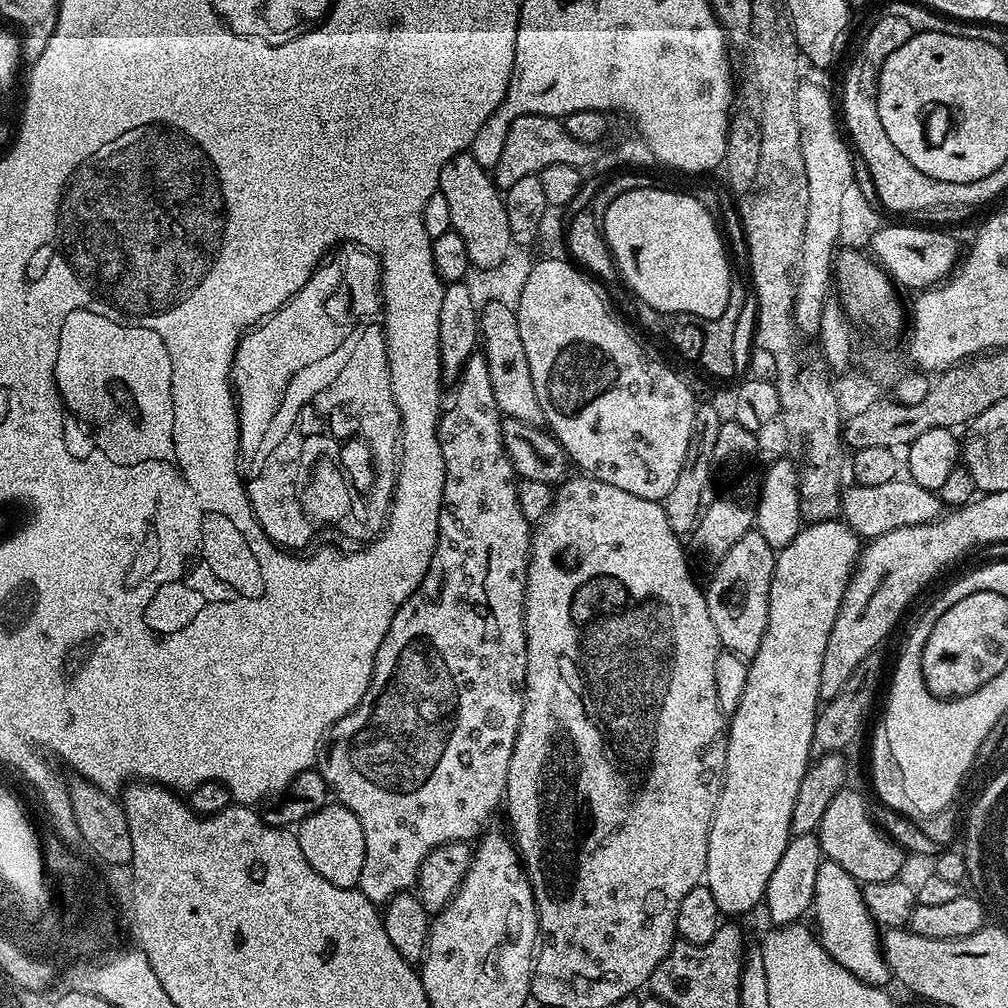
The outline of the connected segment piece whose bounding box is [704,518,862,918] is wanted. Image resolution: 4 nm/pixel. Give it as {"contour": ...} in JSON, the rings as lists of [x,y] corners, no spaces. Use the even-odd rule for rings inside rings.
{"contour":[[[837,518],[801,527],[800,533],[785,548],[776,552],[766,634],[762,634],[762,646],[758,646],[750,658],[742,702],[738,702],[738,710],[727,725],[728,753],[724,785],[708,835],[704,871],[706,883],[721,913],[728,915],[729,912],[732,915],[729,917],[736,918],[739,912],[748,912],[765,899],[770,876],[777,869],[788,841],[793,837],[790,814],[794,814],[794,798],[798,798],[798,786],[802,786],[804,771],[813,755],[816,713],[822,700],[819,692],[822,658],[826,654],[826,642],[830,642],[830,630],[834,630],[834,618],[838,618],[838,610],[861,547],[861,537],[843,519]]]}

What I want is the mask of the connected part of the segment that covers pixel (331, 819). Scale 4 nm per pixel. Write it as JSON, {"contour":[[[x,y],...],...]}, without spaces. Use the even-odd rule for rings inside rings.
{"contour":[[[329,802],[323,808],[310,814],[295,829],[298,846],[302,846],[302,854],[306,854],[306,862],[314,866],[326,882],[343,888],[355,888],[359,885],[362,874],[362,862],[366,858],[366,838],[362,830],[362,822],[354,818],[349,808],[339,802]]]}

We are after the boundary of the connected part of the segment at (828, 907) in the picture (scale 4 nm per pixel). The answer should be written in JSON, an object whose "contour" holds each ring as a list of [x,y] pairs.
{"contour":[[[827,858],[821,859],[817,868],[811,911],[816,912],[814,928],[819,942],[834,962],[867,984],[884,986],[889,983],[888,963],[884,961],[884,949],[880,947],[881,933],[864,901],[862,885],[849,872],[842,870],[842,866]]]}

